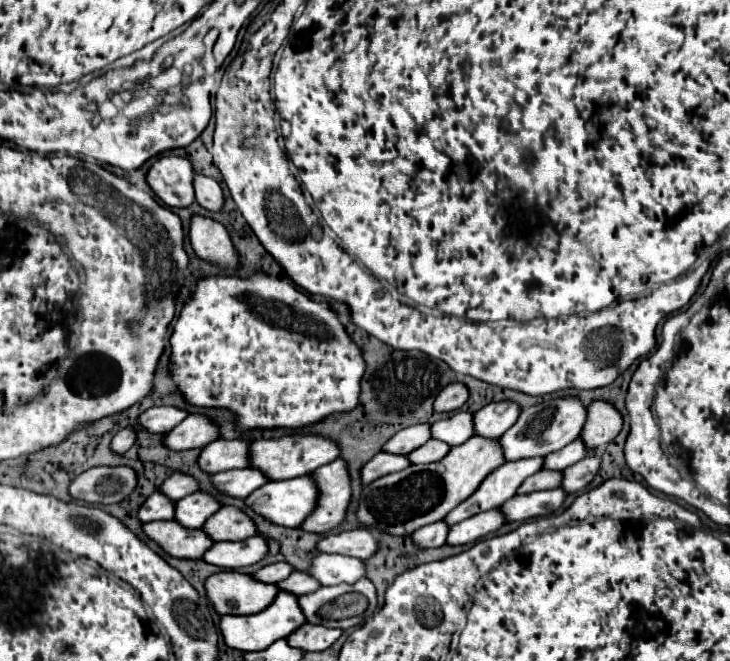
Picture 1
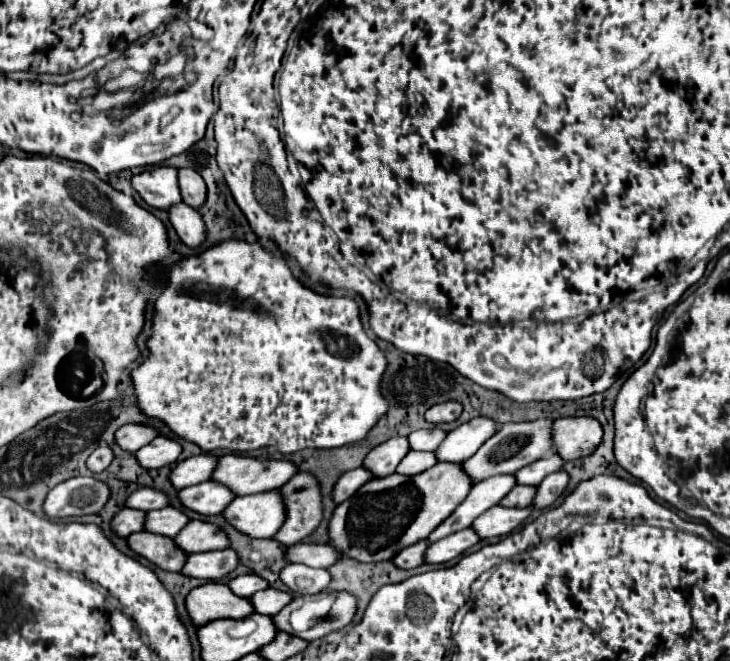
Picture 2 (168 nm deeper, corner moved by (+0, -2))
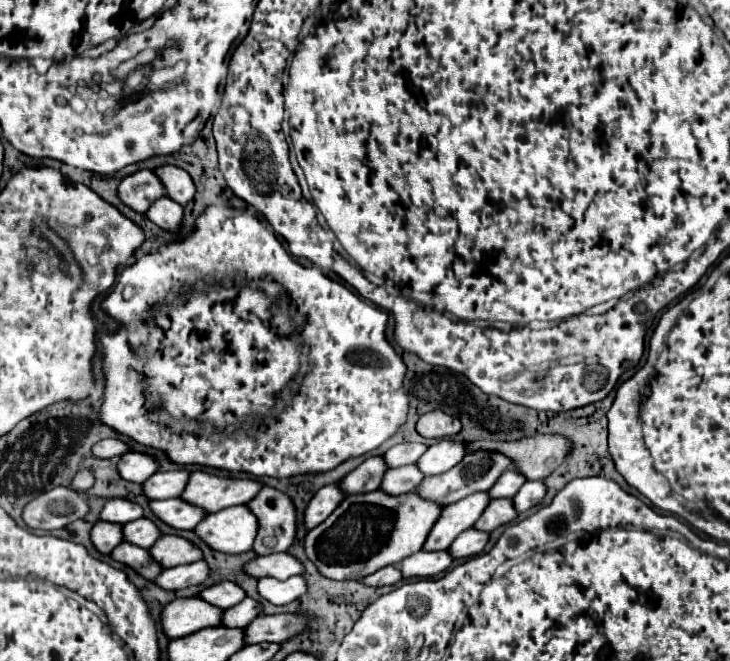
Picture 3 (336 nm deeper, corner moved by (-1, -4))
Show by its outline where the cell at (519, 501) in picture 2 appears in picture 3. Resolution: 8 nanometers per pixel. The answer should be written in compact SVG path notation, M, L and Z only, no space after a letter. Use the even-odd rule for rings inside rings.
M493 499L487 505L487 511L483 511L483 515L477 519L477 523L473 525L473 529L477 531L493 531L501 525L511 523L517 517L517 511L511 505L511 499Z

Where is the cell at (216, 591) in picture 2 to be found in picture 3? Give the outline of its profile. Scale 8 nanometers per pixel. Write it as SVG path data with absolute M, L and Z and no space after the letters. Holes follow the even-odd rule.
M197 597L173 599L161 611L161 629L169 639L185 637L205 627L217 627L221 623L221 613L221 609Z

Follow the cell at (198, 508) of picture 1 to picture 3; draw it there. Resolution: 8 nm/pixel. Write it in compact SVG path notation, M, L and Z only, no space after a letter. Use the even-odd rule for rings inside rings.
M137 519L123 525L123 541L131 545L151 549L157 539L159 539L159 529L149 519Z

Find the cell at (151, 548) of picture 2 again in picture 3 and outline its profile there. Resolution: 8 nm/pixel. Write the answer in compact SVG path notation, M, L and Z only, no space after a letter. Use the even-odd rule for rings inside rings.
M121 543L111 551L111 559L131 567L135 573L139 573L145 579L153 579L155 575L159 575L161 567L151 559L147 549L135 547L131 543Z

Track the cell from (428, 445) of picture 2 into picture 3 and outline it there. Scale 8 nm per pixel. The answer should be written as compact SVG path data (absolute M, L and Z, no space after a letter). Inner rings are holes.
M401 443L401 445L395 445L391 447L383 459L385 459L385 465L389 469L393 467L403 467L403 465L413 465L423 453L425 453L425 445L421 443Z

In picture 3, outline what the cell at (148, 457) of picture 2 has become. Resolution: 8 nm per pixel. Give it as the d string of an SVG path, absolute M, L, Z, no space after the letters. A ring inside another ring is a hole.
M125 453L117 463L117 471L129 483L145 483L157 471L157 463L145 453Z

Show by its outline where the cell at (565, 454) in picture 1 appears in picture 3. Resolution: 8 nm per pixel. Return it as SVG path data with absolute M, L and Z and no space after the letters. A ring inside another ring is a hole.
M507 469L507 471L495 481L495 485L489 489L489 495L491 495L491 499L495 499L495 497L507 497L507 499L511 499L511 495L515 495L515 493L519 491L519 487L521 487L523 481L525 481L525 479L519 479L513 469Z

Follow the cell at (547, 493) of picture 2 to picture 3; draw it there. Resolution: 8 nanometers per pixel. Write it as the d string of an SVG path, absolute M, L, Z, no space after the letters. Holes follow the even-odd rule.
M527 481L523 483L523 487L517 491L517 495L511 499L513 507L517 513L523 513L527 509L531 509L533 505L537 505L545 495L545 485L543 481Z

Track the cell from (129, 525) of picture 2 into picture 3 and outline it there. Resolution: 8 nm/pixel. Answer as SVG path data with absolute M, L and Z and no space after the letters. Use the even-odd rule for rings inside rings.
M97 521L89 535L91 535L93 547L103 555L109 555L123 541L121 525L117 525L117 523L101 523L101 521Z

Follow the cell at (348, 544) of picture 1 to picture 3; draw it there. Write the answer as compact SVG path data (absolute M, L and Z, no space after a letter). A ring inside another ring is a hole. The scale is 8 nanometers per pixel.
M275 553L275 555L255 557L255 559L247 561L247 565L243 565L243 573L247 573L253 579L275 577L279 581L285 581L293 575L301 575L303 565L289 553Z

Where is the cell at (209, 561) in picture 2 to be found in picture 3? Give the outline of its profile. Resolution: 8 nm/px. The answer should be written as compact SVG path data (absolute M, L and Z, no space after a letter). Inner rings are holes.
M195 561L189 565L179 565L161 571L155 579L151 579L157 587L163 587L165 591L177 591L191 585L199 585L207 579L209 569L205 561Z

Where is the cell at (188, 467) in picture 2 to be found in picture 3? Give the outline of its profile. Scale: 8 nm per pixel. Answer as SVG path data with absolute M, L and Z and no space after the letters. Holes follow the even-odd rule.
M175 469L175 471L167 471L167 473L157 471L155 475L151 475L151 479L147 479L141 485L143 495L149 501L179 497L187 485L187 479L189 479L189 473L185 469Z

